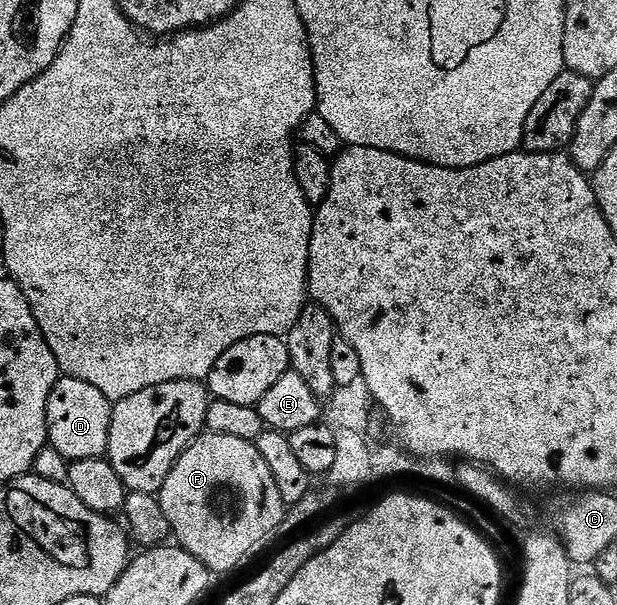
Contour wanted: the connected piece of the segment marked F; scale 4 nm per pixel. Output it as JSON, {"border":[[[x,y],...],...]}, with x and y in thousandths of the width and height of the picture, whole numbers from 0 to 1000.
{"border":[[[331,712],[303,736],[254,818],[277,871],[277,886],[290,891],[285,893],[288,904],[313,916],[313,922],[324,926],[345,949],[391,937],[439,884],[447,884],[460,860],[455,810],[449,810],[449,797],[442,797],[442,783],[429,757],[423,757],[408,729],[371,724],[371,717]]]}

